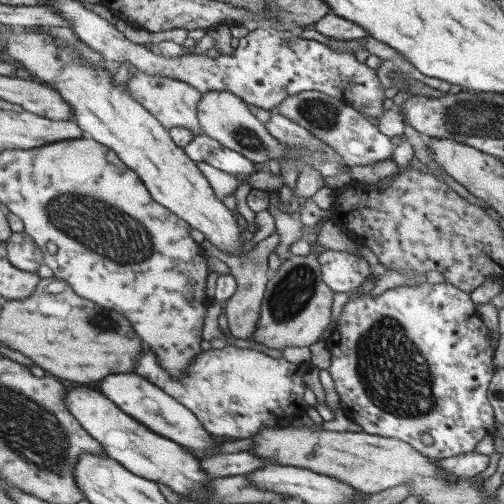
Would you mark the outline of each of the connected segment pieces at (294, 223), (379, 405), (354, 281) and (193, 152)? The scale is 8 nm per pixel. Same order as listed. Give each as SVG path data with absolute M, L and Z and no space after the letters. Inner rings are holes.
M271 191L268 195L266 210L273 216L273 224L279 237L277 246L273 252L279 257L279 260L283 262L291 256L291 254L287 252L290 244L300 239L303 234L303 227L304 230L307 230L307 227L305 225L303 226L300 220L294 220L289 214L279 211L277 207L279 201L278 191Z
M424 282L419 286L411 286L411 288L409 286L397 286L387 289L374 297L366 294L347 301L340 312L337 324L324 340L331 362L327 370L339 398L340 410L343 416L359 424L365 434L401 440L429 459L447 460L457 454L473 451L475 444L479 440L485 438L487 434L492 435L494 432L494 414L487 400L487 390L495 369L492 361L495 345L491 342L489 334L489 330L476 314L469 293L463 292L461 289L445 282L437 284ZM423 432L427 432L433 439L431 445L424 445L421 442L420 437Z
M325 249L318 254L321 279L333 292L355 292L371 280L373 268L362 256Z
M195 134L193 139L184 146L183 152L193 162L206 162L209 166L231 176L254 173L253 163L249 159L241 153L225 148L207 135Z

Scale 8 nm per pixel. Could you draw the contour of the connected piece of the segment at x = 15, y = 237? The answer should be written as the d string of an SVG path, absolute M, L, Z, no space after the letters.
M24 231L12 232L4 242L6 243L5 259L15 268L33 272L41 265L42 255L39 247Z

